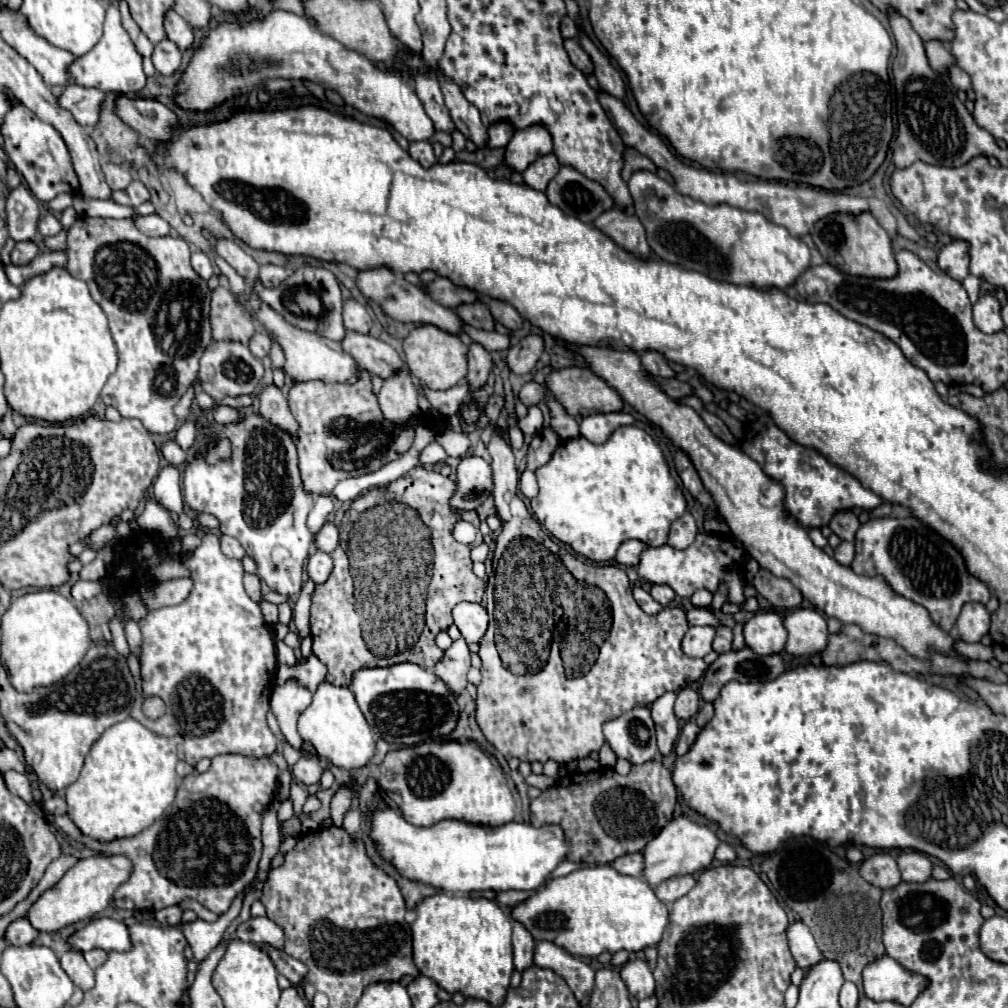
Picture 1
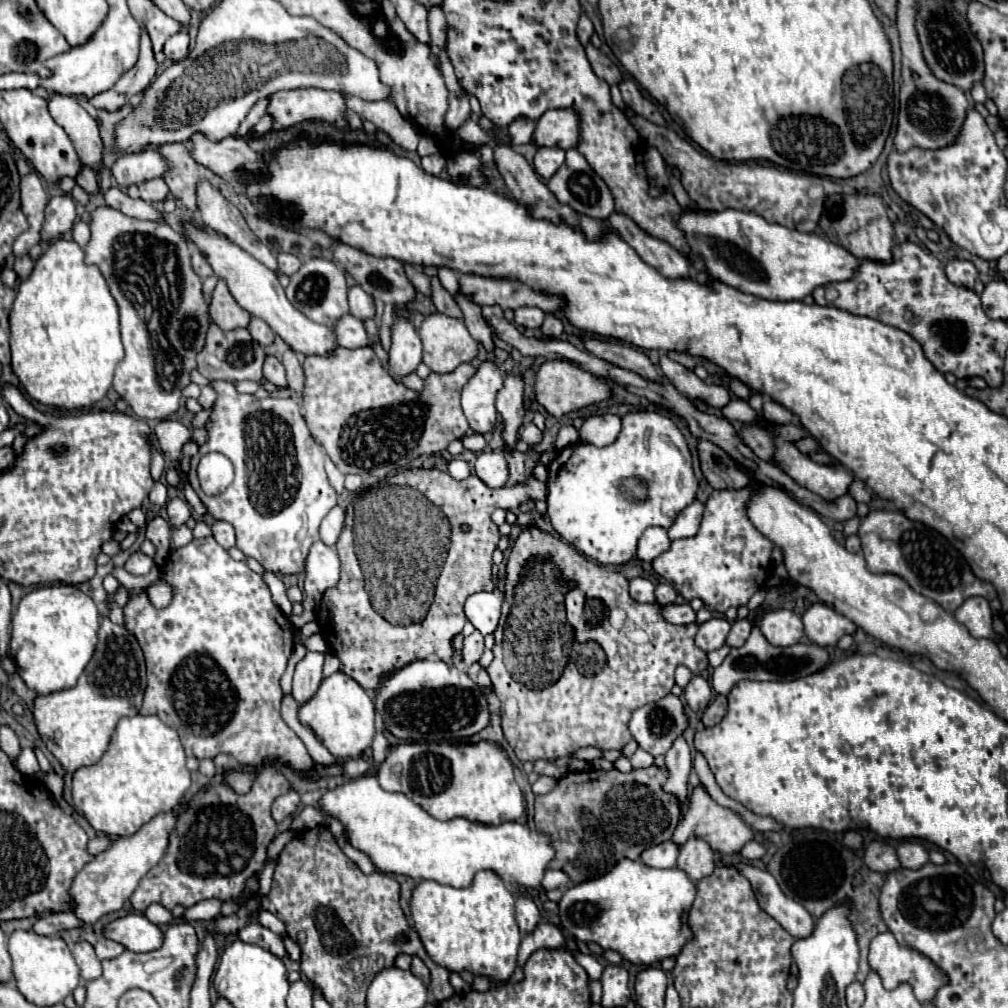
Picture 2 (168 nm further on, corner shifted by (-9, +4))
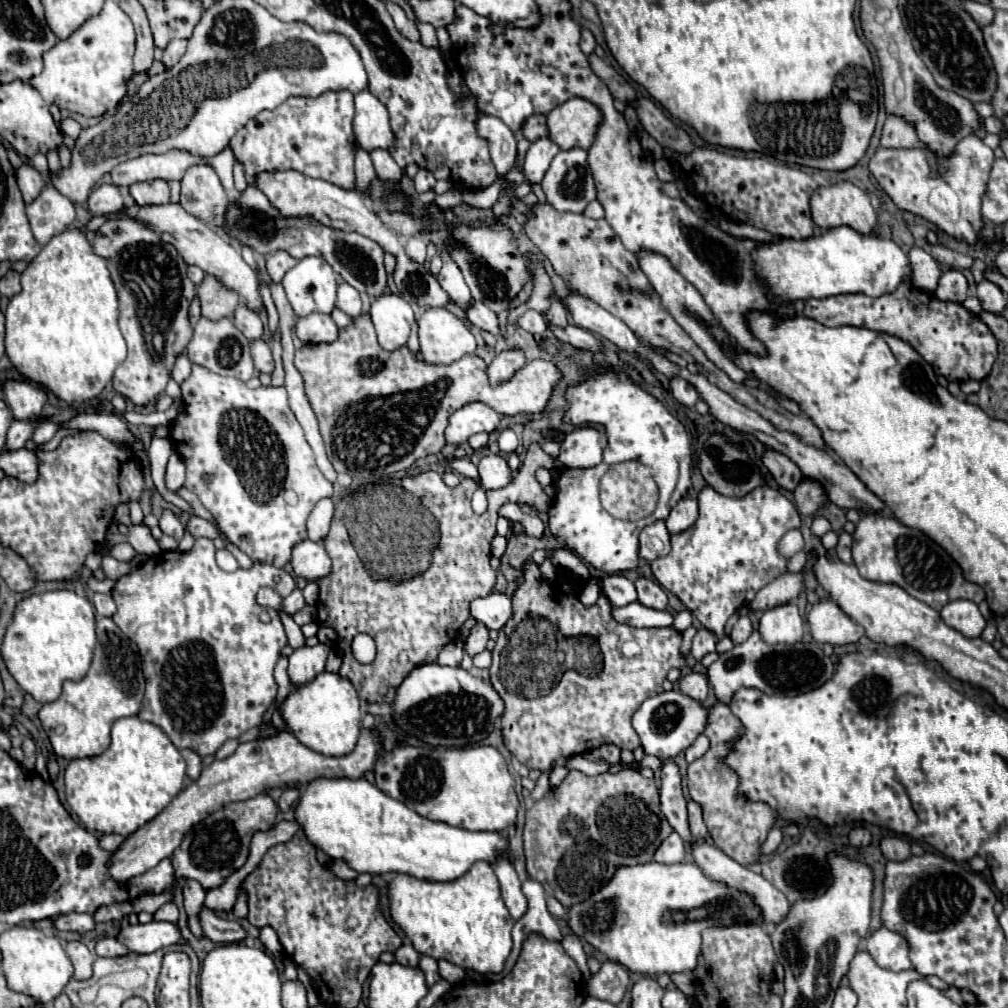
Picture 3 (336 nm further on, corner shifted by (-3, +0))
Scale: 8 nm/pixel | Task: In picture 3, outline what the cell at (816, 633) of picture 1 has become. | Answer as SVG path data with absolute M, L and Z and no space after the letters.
M831 600L815 604L807 614L807 624L813 640L819 644L851 644L865 634L863 628L843 614L841 608Z

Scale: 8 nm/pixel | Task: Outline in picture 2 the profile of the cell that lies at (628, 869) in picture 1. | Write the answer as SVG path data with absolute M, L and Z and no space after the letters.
M667 840L653 848L647 848L641 854L641 860L653 868L673 868L677 862L677 856L679 856L679 846L673 840Z

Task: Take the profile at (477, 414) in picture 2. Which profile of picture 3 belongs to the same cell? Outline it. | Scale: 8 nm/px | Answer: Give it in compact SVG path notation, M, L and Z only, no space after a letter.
M469 402L457 410L447 426L447 444L459 446L467 442L469 436L480 432L491 433L497 429L500 415L483 402Z

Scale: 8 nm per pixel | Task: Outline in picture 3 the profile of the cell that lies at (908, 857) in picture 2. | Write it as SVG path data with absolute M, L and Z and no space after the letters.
M887 836L881 840L881 852L887 860L893 862L903 862L911 856L911 846L907 840L897 838L897 836Z

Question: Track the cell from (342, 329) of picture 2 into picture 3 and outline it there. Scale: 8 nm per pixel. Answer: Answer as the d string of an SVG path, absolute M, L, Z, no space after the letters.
M313 312L311 316L297 318L295 334L303 344L319 344L319 342L335 342L339 338L339 328L329 314Z

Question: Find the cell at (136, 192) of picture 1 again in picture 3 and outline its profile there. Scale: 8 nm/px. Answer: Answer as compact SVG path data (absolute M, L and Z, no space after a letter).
M151 180L129 186L133 200L139 206L153 206L153 204L167 204L169 202L169 186L165 180Z

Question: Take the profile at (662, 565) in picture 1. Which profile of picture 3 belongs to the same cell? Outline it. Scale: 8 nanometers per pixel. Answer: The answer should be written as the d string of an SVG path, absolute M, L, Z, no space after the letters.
M705 486L699 492L699 518L697 522L679 536L671 538L671 552L659 560L651 562L651 572L655 580L669 592L673 592L687 610L711 632L721 638L725 634L727 620L743 606L749 606L755 594L767 586L777 576L785 574L785 558L777 552L779 538L791 530L799 528L801 520L795 506L775 488L757 486L743 498L727 498L715 492L711 486Z

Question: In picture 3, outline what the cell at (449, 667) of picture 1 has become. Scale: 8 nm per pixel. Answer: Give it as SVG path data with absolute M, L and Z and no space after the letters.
M475 624L475 626L471 628L471 634L469 634L467 640L465 640L465 652L467 652L469 656L475 656L475 654L483 652L487 640L489 640L489 630L483 628L483 624Z

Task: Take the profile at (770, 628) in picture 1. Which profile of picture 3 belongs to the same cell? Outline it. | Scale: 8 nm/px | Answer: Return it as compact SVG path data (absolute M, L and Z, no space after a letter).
M795 604L769 608L759 620L759 634L767 644L795 644L803 638L803 618Z

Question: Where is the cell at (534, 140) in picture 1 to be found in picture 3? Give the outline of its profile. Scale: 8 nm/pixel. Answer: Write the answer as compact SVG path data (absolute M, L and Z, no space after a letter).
M571 98L547 114L549 138L561 150L571 150L575 146L587 150L593 144L599 122L599 108L583 98Z

